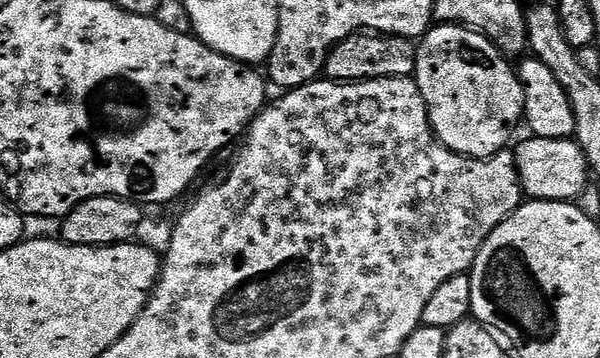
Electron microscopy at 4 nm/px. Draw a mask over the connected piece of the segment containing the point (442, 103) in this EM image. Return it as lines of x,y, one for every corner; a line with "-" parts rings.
435,24
418,45
416,80
434,134
454,153
493,157
511,144
514,128
523,124
524,91
515,66
475,29

